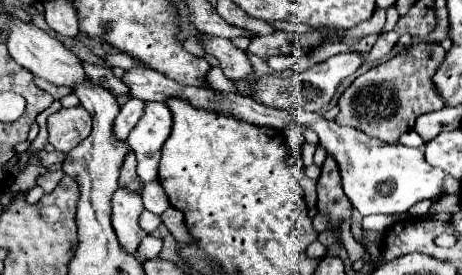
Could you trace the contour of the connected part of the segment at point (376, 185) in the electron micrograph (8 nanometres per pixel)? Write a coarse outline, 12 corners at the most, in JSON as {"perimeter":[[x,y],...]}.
{"perimeter":[[295,109],[363,217],[441,197],[423,149]]}

